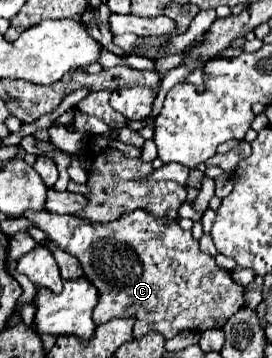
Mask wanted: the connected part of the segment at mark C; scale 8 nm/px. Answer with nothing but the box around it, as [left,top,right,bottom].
[24,210,245,340]

